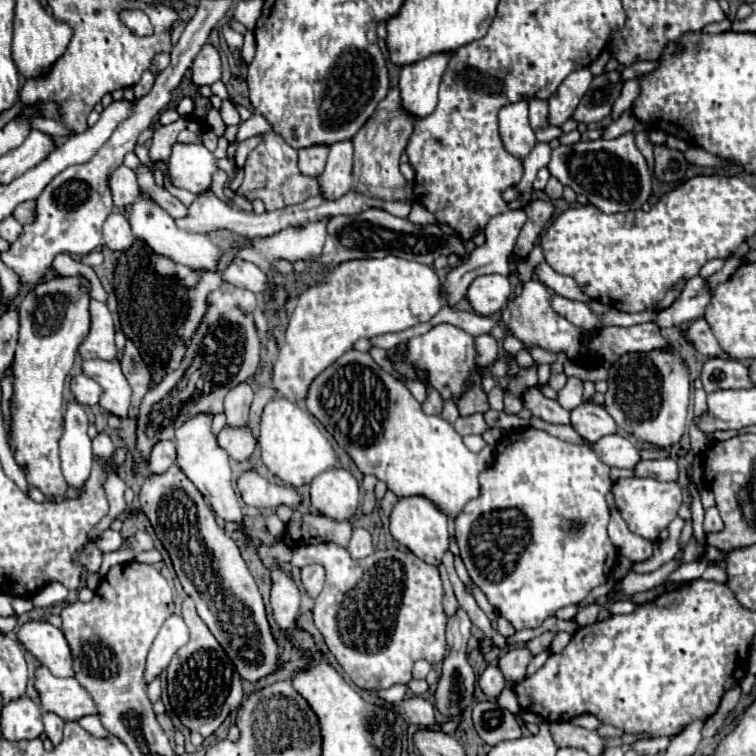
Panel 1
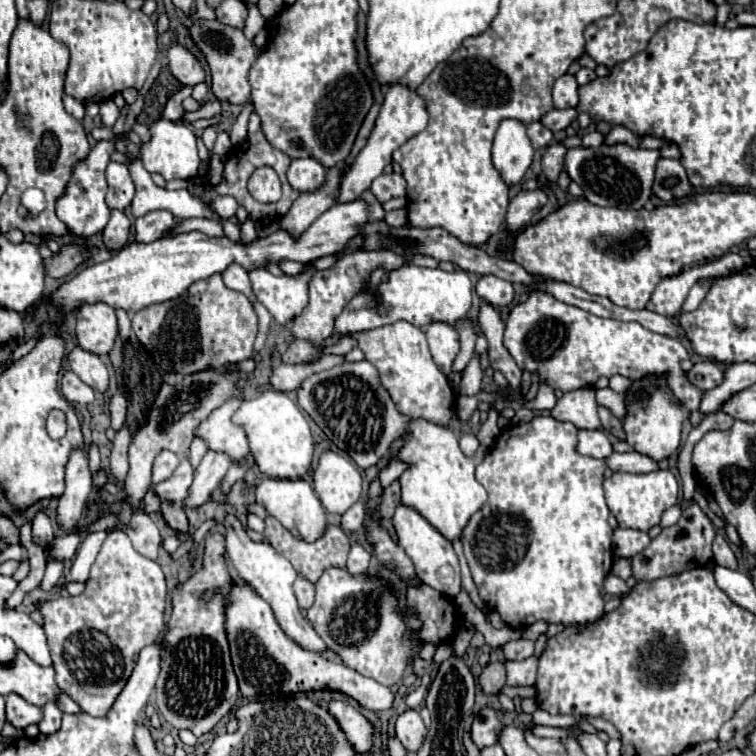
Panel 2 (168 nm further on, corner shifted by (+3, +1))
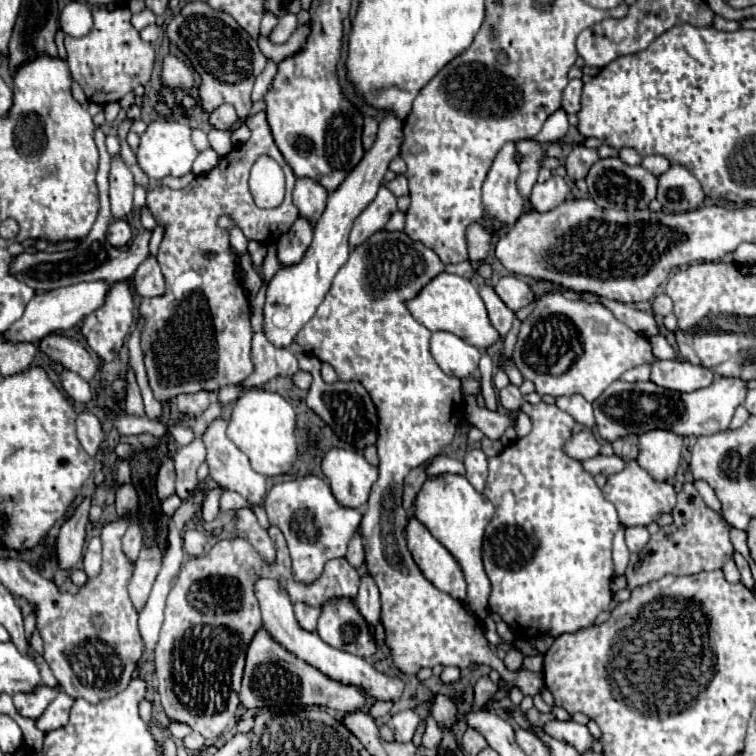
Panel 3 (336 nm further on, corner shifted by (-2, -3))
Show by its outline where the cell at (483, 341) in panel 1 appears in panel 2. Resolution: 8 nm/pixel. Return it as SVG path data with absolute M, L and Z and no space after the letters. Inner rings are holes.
M475 354L473 360L467 364L461 382L459 382L459 394L463 396L475 396L481 390L481 380L483 380L483 370L479 366L479 356Z

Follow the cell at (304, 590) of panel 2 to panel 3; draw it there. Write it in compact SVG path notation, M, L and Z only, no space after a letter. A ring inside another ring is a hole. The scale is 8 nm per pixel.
M296 602L294 604L294 612L296 612L296 620L304 630L316 630L316 620L320 616L320 608L312 608L304 602Z

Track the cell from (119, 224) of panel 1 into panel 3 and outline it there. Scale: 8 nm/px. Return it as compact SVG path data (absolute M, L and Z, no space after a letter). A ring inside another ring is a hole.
M112 220L110 226L108 226L108 232L106 232L106 240L116 246L116 248L122 248L130 242L132 238L132 230L128 226L126 220Z

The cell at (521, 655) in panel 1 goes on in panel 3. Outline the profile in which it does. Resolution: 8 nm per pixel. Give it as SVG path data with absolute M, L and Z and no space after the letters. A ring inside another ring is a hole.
M482 676L474 686L474 704L482 708L496 694L496 690L498 690L498 684L492 682L488 676Z

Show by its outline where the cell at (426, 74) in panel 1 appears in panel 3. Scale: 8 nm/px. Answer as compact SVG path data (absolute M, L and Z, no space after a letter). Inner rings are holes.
M394 114L384 116L378 128L374 146L364 154L360 164L344 178L340 188L328 194L326 210L316 222L314 240L306 250L304 258L292 266L282 266L276 272L276 276L270 280L266 290L266 304L264 304L264 330L266 330L264 334L274 346L278 348L290 346L298 330L314 316L316 308L328 294L332 278L348 260L348 254L350 254L348 234L354 218L376 198L376 192L382 186L388 164L400 154L400 144L404 142L402 130L404 130L404 122L400 118L396 118Z

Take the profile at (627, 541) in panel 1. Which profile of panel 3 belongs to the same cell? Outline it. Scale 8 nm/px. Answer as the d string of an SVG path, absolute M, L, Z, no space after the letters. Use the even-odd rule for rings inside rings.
M634 526L634 528L626 528L626 546L630 552L640 552L640 548L644 548L644 544L648 544L650 534L646 528L642 526Z

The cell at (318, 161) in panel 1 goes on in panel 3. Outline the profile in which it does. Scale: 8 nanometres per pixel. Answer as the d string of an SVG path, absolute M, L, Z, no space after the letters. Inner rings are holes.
M296 178L296 186L294 186L294 204L300 210L300 216L308 218L310 222L316 222L324 208L326 208L326 198L328 198L328 190L312 178Z

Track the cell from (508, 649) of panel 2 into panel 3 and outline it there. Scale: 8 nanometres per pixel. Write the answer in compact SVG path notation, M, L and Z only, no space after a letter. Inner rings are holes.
M510 648L510 650L506 652L504 664L506 664L510 670L518 670L518 668L522 668L522 664L524 664L524 654L522 654L520 650L516 650L516 648Z

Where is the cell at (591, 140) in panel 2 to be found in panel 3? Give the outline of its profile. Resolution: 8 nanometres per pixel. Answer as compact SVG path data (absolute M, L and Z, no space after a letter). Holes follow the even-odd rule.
M576 146L566 158L566 172L570 180L580 180L588 174L590 166L598 160L598 150L588 146Z

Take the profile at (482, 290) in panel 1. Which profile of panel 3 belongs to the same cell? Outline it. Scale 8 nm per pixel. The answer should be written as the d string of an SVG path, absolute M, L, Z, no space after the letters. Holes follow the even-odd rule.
M504 276L494 286L494 292L500 296L500 300L514 312L518 312L522 306L532 302L532 292L528 284L518 276Z

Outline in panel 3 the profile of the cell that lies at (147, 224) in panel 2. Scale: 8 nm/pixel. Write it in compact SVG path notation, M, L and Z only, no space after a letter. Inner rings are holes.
M96 128L96 146L100 152L100 166L98 166L98 190L100 190L100 214L90 230L90 234L80 240L80 244L72 250L64 250L64 252L36 252L36 254L20 254L14 258L12 262L12 272L16 274L18 280L22 280L24 284L28 284L30 288L34 288L36 292L44 292L44 290L54 290L60 286L70 286L76 282L90 282L90 280L108 280L108 282L116 282L116 280L126 280L134 274L134 270L146 260L148 252L148 242L152 232L150 230L142 230L134 242L128 246L128 250L118 250L114 246L110 246L106 242L106 218L108 218L108 172L110 172L110 154L106 152L104 146L104 132L100 128Z

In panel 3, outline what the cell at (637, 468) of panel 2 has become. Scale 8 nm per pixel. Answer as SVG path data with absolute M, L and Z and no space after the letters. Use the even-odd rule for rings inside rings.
M594 456L584 464L584 470L588 470L590 474L614 474L614 472L622 472L628 466L628 460L620 458L620 456Z

